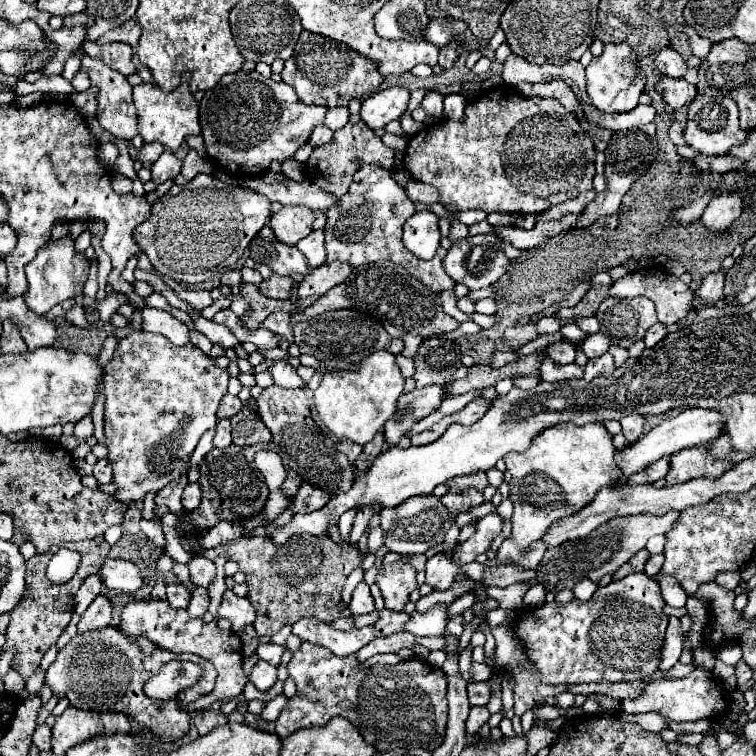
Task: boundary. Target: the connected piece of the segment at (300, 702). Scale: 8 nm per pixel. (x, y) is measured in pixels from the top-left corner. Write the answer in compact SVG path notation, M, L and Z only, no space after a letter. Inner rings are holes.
M302 642L302 646L292 654L292 660L288 662L288 674L296 682L296 694L290 698L290 702L284 706L280 718L276 720L276 734L280 738L290 736L296 730L312 728L312 726L324 726L330 718L342 716L350 720L358 732L364 736L366 742L370 742L378 752L394 750L394 748L426 748L434 750L442 744L444 730L446 730L446 716L448 716L448 700L446 700L446 676L440 668L432 664L422 664L418 660L408 660L406 666L403 662L396 665L364 666L354 656L334 656L328 650L316 650L314 644Z

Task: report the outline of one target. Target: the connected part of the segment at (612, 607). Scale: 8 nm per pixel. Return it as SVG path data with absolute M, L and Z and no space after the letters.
M638 572L638 574L628 574L626 578L618 580L618 582L610 582L608 586L604 588L598 588L594 592L594 596L588 600L588 602L580 602L580 600L572 600L570 604L564 604L564 606L558 606L556 602L552 604L544 604L544 606L538 606L538 608L528 608L528 612L520 612L518 614L518 620L514 624L514 632L516 636L522 640L528 656L532 662L538 664L538 670L540 670L540 680L544 684L590 684L590 682L632 682L632 680L642 680L642 678L648 678L652 676L654 672L658 672L658 664L660 664L660 658L662 658L662 646L664 646L664 634L666 634L666 626L668 626L668 616L664 614L664 598L660 594L660 586L654 578L648 578L644 576L644 572Z

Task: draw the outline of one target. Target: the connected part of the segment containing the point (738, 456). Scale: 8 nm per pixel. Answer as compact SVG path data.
M706 446L684 448L670 456L670 472L666 474L666 482L668 486L674 486L674 484L684 484L690 478L702 478L702 476L718 478L722 476L722 472L732 468L732 464L746 460L748 456L750 454L744 454L744 452L732 452L730 460L726 458L714 460L706 454Z

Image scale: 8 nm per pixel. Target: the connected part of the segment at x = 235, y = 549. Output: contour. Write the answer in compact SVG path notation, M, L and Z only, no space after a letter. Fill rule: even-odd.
M296 536L290 542L276 546L266 538L238 538L232 540L228 544L216 546L216 548L202 548L202 554L208 560L216 560L218 556L226 554L228 560L236 562L240 572L246 574L246 584L248 584L248 600L254 604L256 608L256 634L258 636L272 636L274 632L278 632L282 626L286 624L294 624L296 620L308 616L308 618L316 618L322 622L334 622L342 616L342 610L338 608L342 602L342 588L344 582L348 578L348 574L362 562L362 554L358 548L352 546L352 542L348 538L344 538L344 544L336 544L334 540L326 538L316 538L316 536Z

